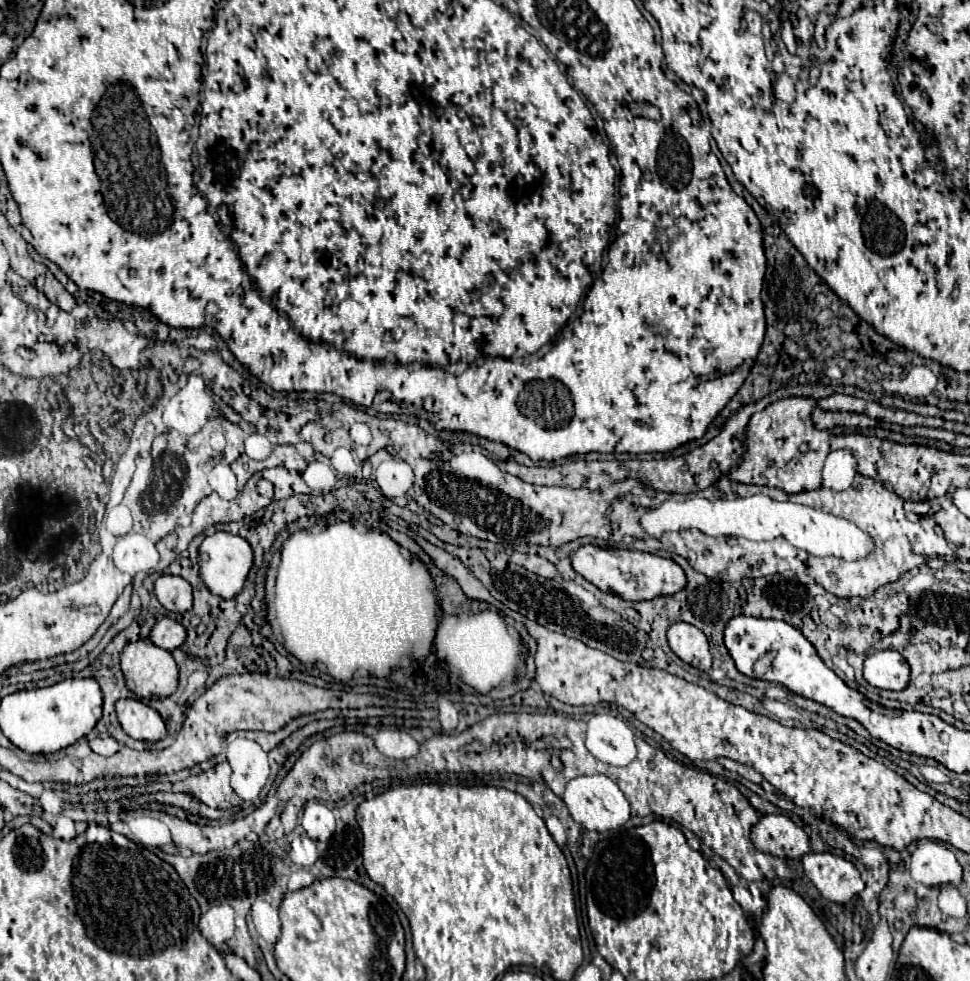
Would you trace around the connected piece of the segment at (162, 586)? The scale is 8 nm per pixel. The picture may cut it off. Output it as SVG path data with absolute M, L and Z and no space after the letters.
M160 575L154 583L154 595L160 605L172 613L186 613L192 609L192 587L182 577Z

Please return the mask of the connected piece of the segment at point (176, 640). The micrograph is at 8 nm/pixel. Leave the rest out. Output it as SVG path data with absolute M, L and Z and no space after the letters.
M162 617L156 621L156 627L152 627L150 631L150 641L156 647L162 647L166 651L174 651L176 647L180 647L186 639L186 631L180 623L172 621L170 617Z

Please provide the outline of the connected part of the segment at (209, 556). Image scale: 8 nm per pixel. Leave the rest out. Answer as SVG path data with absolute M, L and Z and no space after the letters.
M218 531L214 535L208 535L200 549L198 549L198 565L200 565L200 579L202 583L218 597L222 599L234 599L246 581L246 575L252 567L252 549L248 545L246 539L232 535L232 533L224 533Z

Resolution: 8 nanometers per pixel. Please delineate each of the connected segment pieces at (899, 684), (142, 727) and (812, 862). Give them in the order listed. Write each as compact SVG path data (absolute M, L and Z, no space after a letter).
M894 649L878 651L866 657L864 661L864 679L878 689L902 691L908 685L910 665Z
M120 699L116 703L116 715L124 733L132 739L160 741L166 735L166 727L158 711L136 699Z
M808 853L802 857L806 877L832 903L850 903L864 889L858 869L844 857L832 853Z

